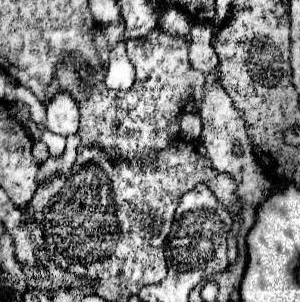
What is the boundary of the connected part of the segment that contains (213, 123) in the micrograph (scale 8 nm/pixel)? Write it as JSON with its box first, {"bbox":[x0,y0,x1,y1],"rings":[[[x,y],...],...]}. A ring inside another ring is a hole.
{"bbox":[199,82,271,245],"rings":[[[217,82],[211,88],[207,88],[205,84],[205,96],[203,96],[203,106],[199,110],[199,116],[203,120],[203,132],[201,132],[201,140],[207,148],[207,154],[213,162],[213,166],[219,172],[229,174],[235,182],[235,196],[239,200],[239,206],[242,208],[242,221],[239,227],[238,242],[239,245],[245,245],[245,236],[255,221],[255,210],[259,204],[259,200],[267,194],[267,190],[271,188],[271,180],[263,174],[263,168],[259,166],[257,158],[253,153],[253,147],[249,142],[249,135],[243,118],[239,118],[239,112],[233,108],[231,98],[225,94],[223,86]],[[241,146],[241,150],[237,152],[235,148]]]}

